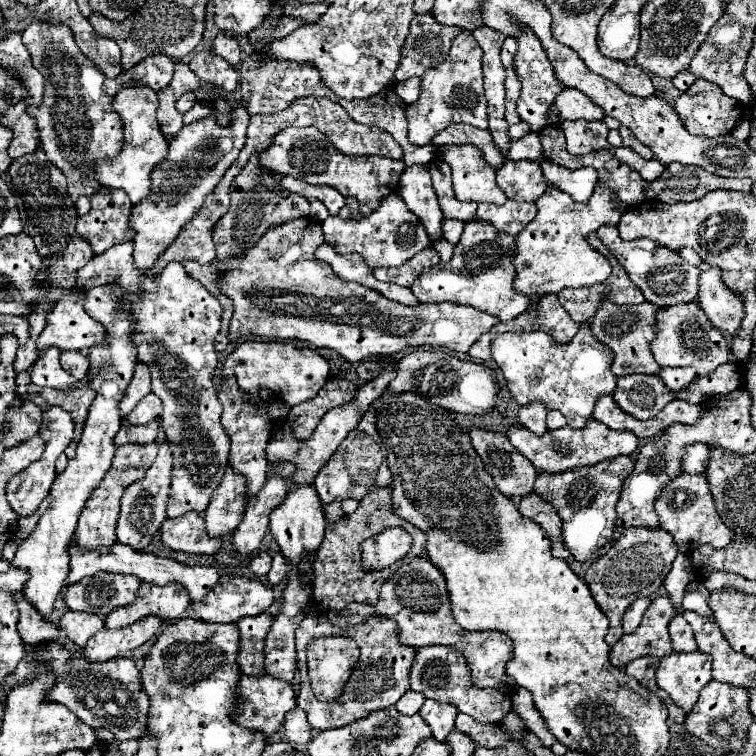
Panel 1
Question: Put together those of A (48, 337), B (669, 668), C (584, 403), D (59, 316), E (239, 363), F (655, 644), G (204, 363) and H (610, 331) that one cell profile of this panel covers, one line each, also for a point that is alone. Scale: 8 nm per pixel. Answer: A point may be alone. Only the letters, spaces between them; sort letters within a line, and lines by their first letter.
A D
B
C
E
F
G
H

